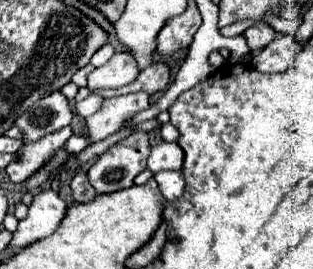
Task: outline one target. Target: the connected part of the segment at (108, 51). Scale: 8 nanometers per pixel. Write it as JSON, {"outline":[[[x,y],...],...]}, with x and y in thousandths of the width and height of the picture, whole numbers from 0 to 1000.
{"outline":[[[332,164],[300,208],[294,208],[294,238],[300,245],[326,245],[332,230],[345,230],[351,216],[358,216],[358,201],[364,201],[371,186],[364,186],[364,171],[351,171],[351,164]]]}

